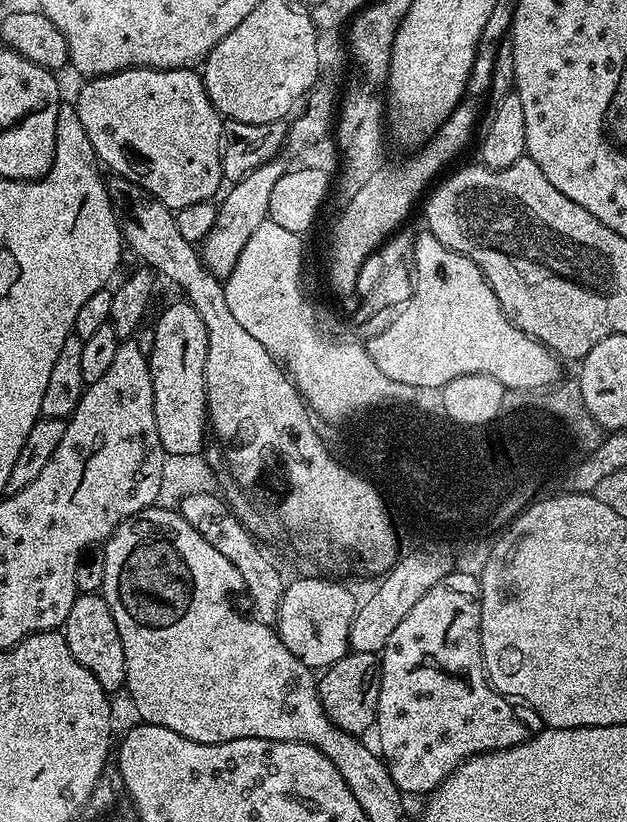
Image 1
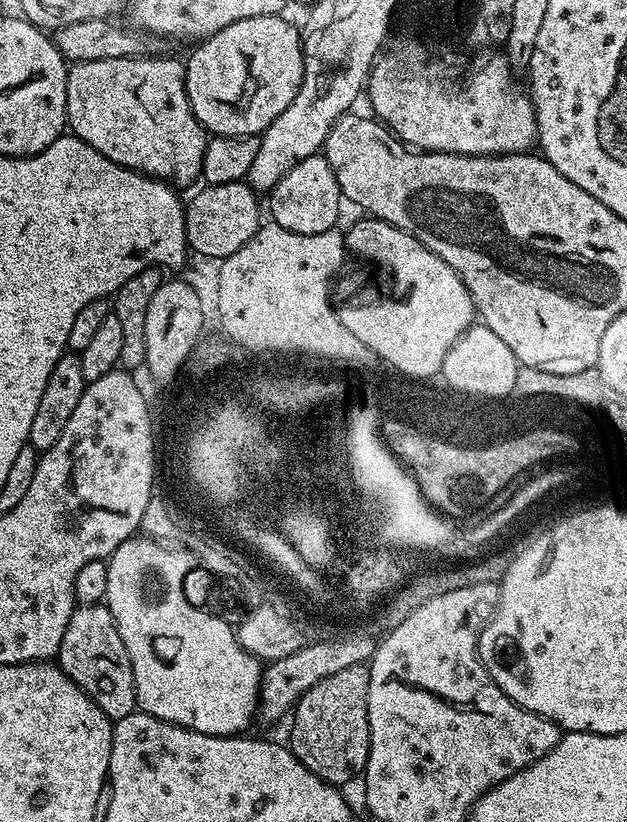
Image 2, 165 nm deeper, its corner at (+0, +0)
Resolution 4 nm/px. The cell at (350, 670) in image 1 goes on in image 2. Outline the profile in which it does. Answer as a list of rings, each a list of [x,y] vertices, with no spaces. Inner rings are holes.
[[[368,664],[338,670],[330,678],[322,678],[300,695],[291,713],[293,754],[318,778],[328,784],[345,786],[364,771],[370,754],[370,722],[368,721]]]

